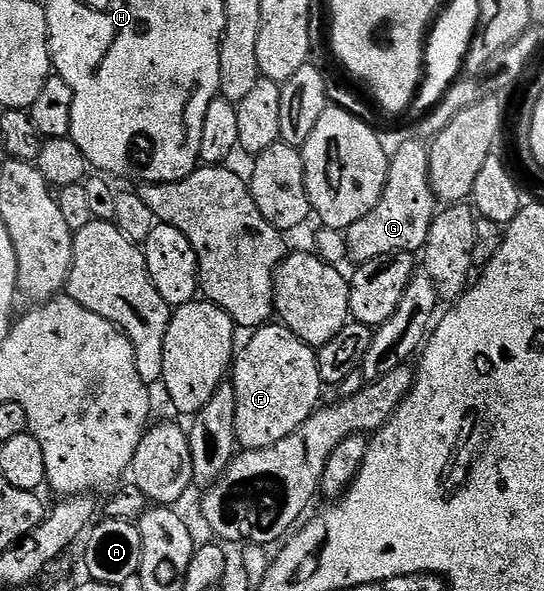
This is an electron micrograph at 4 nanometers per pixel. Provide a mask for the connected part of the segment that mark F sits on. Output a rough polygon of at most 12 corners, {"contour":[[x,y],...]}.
{"contour":[[261,326],[231,366],[242,450],[322,404],[314,346]]}

